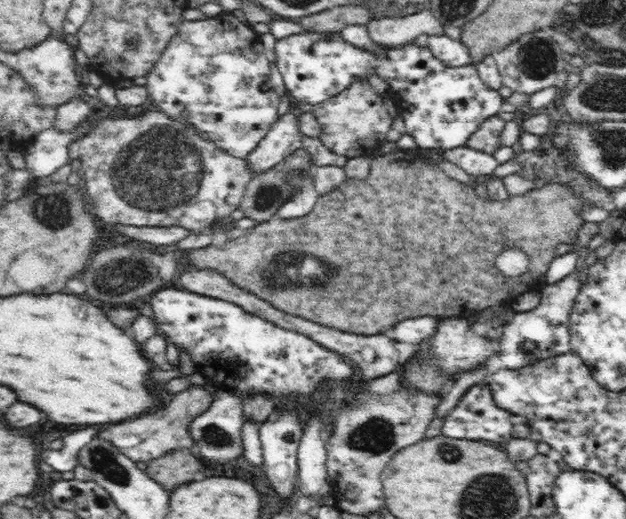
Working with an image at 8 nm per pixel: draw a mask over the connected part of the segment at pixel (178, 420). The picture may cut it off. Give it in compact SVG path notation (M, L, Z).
M189 389L183 393L177 393L175 399L167 409L161 409L149 417L139 417L137 421L125 421L125 425L113 425L109 429L103 429L96 437L111 442L123 455L135 462L157 460L161 456L173 451L189 449L189 437L185 437L185 425L187 419L197 417L197 413L205 413L209 409L213 397L205 389Z

